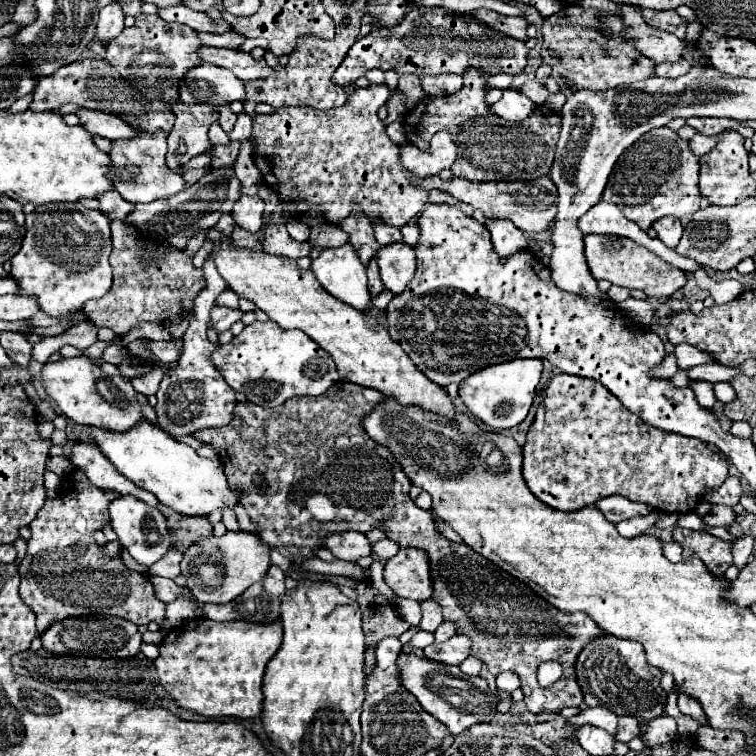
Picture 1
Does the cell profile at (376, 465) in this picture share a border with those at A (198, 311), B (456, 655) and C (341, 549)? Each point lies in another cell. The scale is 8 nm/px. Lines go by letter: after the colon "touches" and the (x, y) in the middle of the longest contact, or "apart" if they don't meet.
A: touches (218, 426)
B: touches (469, 639)
C: touches (340, 532)

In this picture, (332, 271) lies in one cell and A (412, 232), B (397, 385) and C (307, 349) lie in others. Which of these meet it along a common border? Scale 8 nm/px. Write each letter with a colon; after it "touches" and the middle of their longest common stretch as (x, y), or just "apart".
A: apart
B: touches (332, 295)
C: apart

